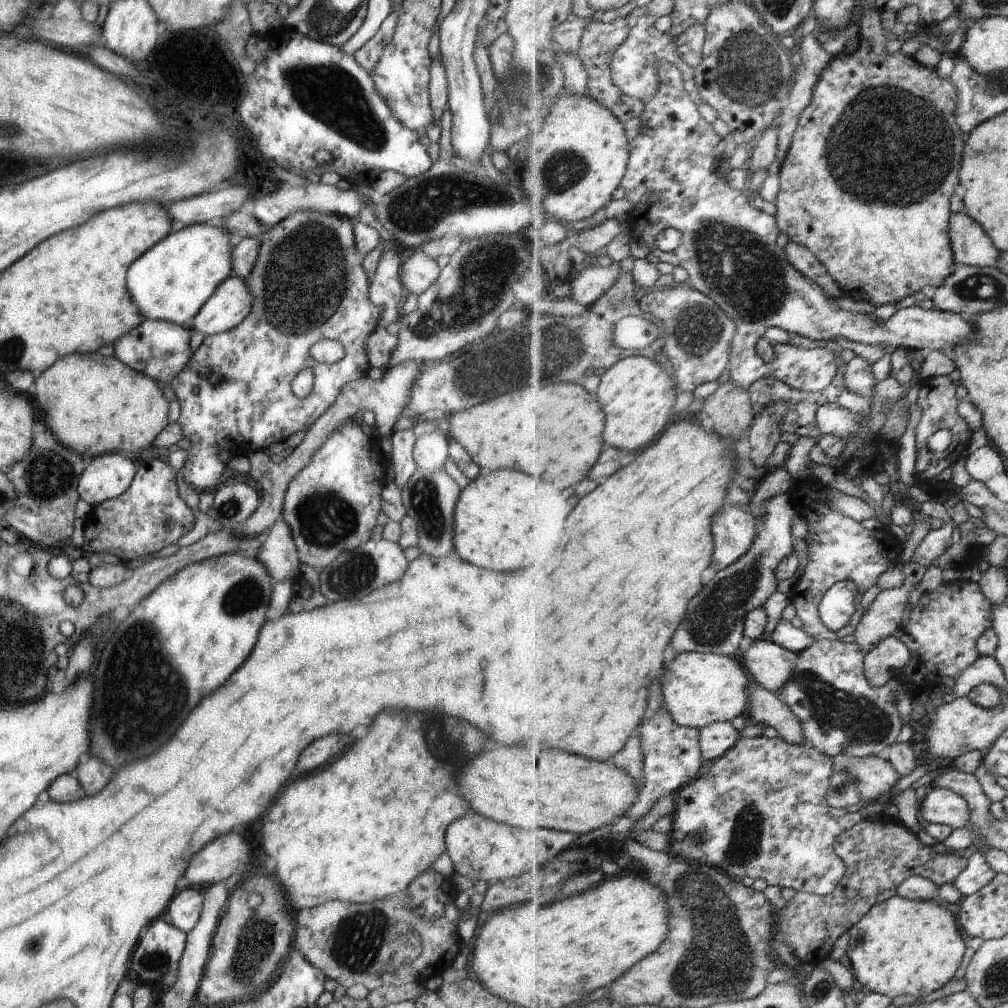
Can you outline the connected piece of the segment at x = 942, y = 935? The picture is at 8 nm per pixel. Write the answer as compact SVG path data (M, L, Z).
M897 894L877 903L848 933L850 938L848 958L857 981L867 991L880 993L891 999L904 994L923 998L943 988L949 980L955 978L967 952L967 946L957 928L958 920L955 920L953 914L949 908L945 908L935 900L905 900Z

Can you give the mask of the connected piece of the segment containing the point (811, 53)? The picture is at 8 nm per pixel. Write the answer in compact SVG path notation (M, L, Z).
M812 32L803 38L798 37L797 40L798 45L796 49L800 52L802 61L797 68L797 78L795 78L793 93L789 96L788 106L785 108L785 110L783 110L783 112L781 112L781 121L780 125L778 126L779 153L776 157L779 164L783 164L783 162L785 162L785 158L787 158L787 154L789 154L789 150L791 150L794 135L799 127L801 116L805 113L805 110L809 108L809 104L813 102L815 88L819 83L819 80L821 80L823 72L829 68L831 60L833 60L836 55L829 54L829 52L825 52L825 50L821 48L816 32Z

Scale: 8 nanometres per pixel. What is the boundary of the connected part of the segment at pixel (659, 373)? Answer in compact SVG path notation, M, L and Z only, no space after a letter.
M642 356L623 358L600 377L600 386L596 396L605 412L606 428L604 436L607 442L605 442L605 454L601 454L601 462L597 462L597 466L593 468L591 478L607 478L607 476L615 474L621 468L619 456L621 456L622 451L637 454L647 444L651 444L659 434L663 435L672 422L671 416L673 415L673 406L675 406L675 396L679 393L673 376L669 376L659 363Z

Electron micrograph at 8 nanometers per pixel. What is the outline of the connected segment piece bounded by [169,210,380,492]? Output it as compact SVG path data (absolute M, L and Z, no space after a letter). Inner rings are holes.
M295 211L288 214L283 220L280 220L276 225L273 225L269 230L261 233L258 238L260 240L258 255L255 264L251 267L249 276L244 280L244 284L248 286L250 293L252 294L252 308L249 314L237 323L237 326L230 328L229 330L217 333L215 335L207 335L197 348L192 352L189 362L171 378L170 386L175 393L176 401L181 407L179 418L177 418L177 424L181 426L182 437L189 440L189 448L187 448L187 456L185 456L185 462L179 472L183 481L189 484L196 492L201 491L214 491L219 486L228 481L223 476L226 464L219 461L217 458L217 450L227 450L233 456L248 456L249 452L253 450L266 450L271 444L279 443L281 440L285 440L285 436L289 434L295 434L299 430L306 430L311 427L311 424L335 402L341 386L344 386L347 382L356 380L357 378L366 376L368 370L371 368L367 354L365 354L363 348L363 341L367 338L367 335L378 326L377 321L380 316L380 310L377 308L368 297L368 278L366 272L361 266L362 256L354 248L353 240L353 227L347 217L340 217L334 214L326 215L316 213L315 211ZM321 339L335 339L338 340L345 352L342 360L335 362L334 364L321 364L313 360L309 354L309 348ZM303 368L311 368L313 370L313 386L311 386L311 392L303 398L299 398L291 392L291 382L295 378L295 374ZM211 372L219 374L220 381L216 386L211 386L207 377Z

